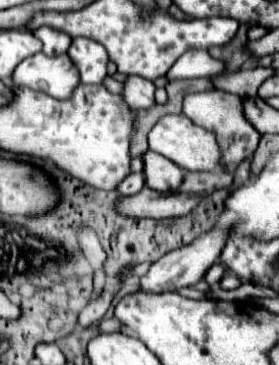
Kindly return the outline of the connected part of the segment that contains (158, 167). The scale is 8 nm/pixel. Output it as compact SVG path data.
M151 150L143 154L143 160L145 160L145 182L149 188L157 192L171 192L181 186L183 170L175 166L175 162Z

